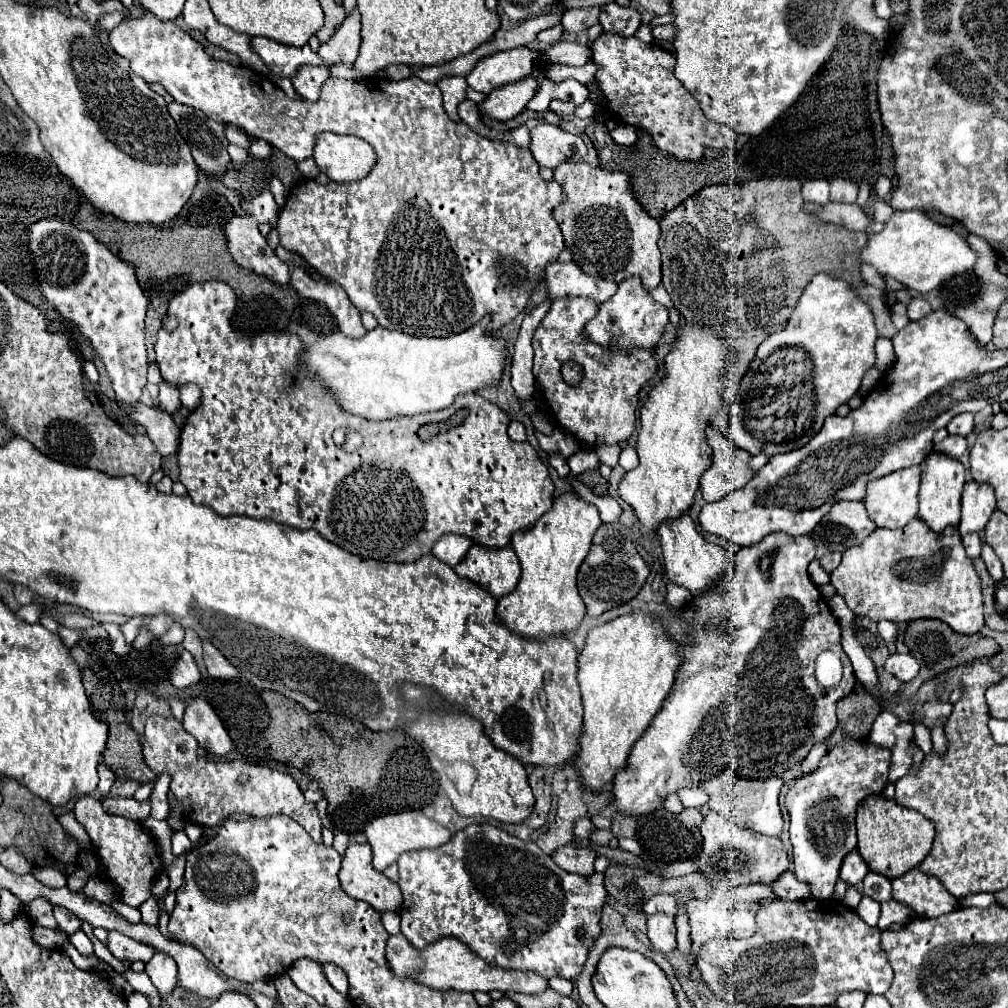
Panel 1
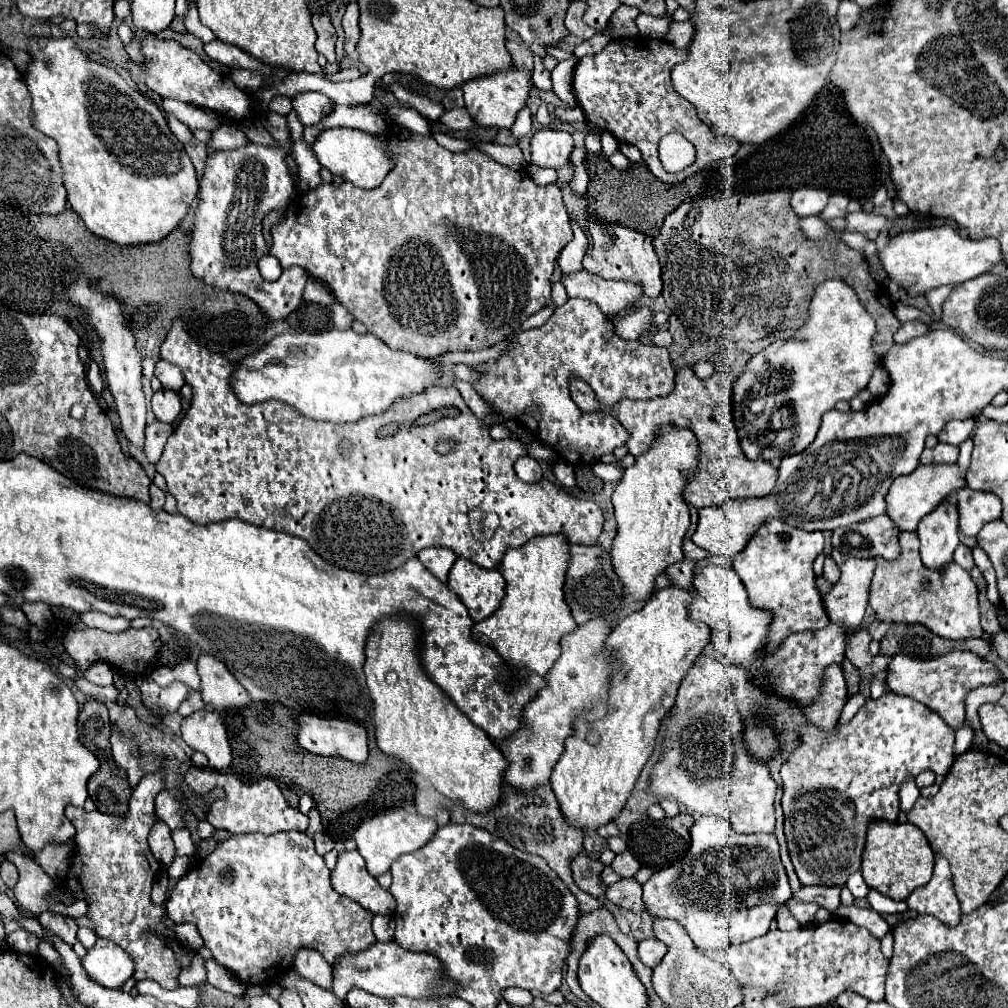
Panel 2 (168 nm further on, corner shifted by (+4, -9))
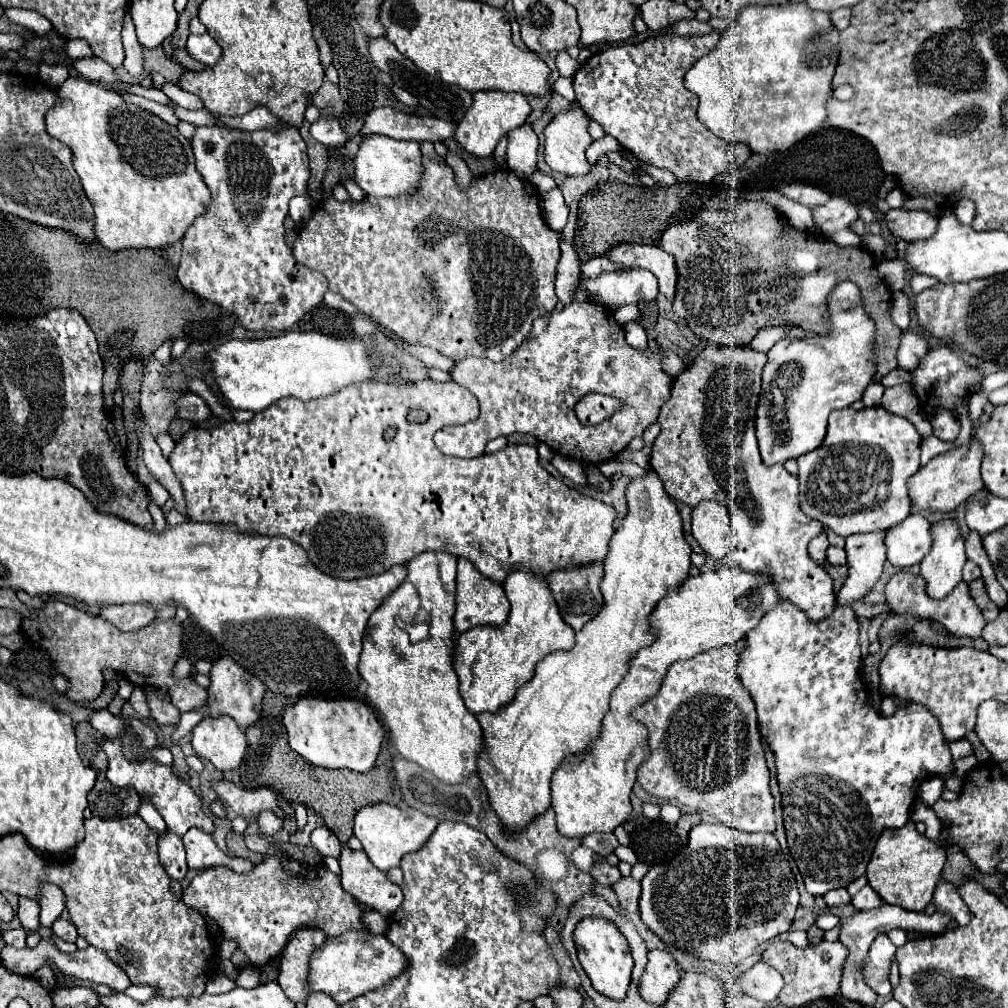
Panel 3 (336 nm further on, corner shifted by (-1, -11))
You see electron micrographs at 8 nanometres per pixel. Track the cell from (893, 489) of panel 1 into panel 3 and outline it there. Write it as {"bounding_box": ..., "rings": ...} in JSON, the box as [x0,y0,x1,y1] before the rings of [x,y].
{"bounding_box":[908,439,984,513],"rings":[[[972,439],[968,445],[960,449],[952,449],[952,453],[944,453],[928,461],[928,465],[924,465],[918,473],[914,473],[908,479],[908,497],[912,501],[912,507],[920,511],[934,511],[934,513],[936,511],[948,513],[956,509],[970,495],[984,489],[980,477],[980,461],[982,461],[982,449],[976,439]]]}

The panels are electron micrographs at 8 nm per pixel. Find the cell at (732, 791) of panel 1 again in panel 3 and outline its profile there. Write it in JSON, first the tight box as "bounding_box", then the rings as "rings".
{"bounding_box":[634,645,776,833],"rings":[[[726,645],[726,647],[718,647],[718,649],[710,649],[710,651],[704,651],[696,657],[690,657],[690,659],[684,659],[684,661],[678,661],[674,665],[670,665],[666,677],[664,677],[664,685],[662,685],[662,691],[648,703],[644,703],[644,707],[640,707],[636,713],[634,713],[634,719],[640,721],[642,725],[646,725],[648,729],[648,739],[650,739],[650,759],[640,765],[638,769],[638,783],[654,797],[658,799],[666,799],[666,801],[676,801],[676,803],[682,803],[694,811],[704,811],[712,817],[716,817],[720,823],[728,825],[728,827],[734,827],[734,829],[740,829],[740,831],[746,831],[746,833],[760,833],[760,831],[768,831],[768,833],[774,833],[776,825],[774,825],[774,797],[770,793],[770,771],[768,771],[768,765],[766,765],[766,757],[764,757],[764,749],[760,745],[760,731],[758,731],[758,723],[756,723],[756,707],[754,707],[754,701],[750,697],[750,693],[744,689],[742,681],[740,681],[740,675],[738,675],[738,661],[740,661],[740,647],[738,645]]]}

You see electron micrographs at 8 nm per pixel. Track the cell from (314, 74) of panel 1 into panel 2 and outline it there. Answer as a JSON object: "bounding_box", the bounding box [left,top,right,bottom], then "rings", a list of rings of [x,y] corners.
{"bounding_box":[293,93,333,127],"rings":[[[297,93],[293,97],[293,109],[303,127],[319,125],[333,111],[333,107],[333,101],[323,93]]]}

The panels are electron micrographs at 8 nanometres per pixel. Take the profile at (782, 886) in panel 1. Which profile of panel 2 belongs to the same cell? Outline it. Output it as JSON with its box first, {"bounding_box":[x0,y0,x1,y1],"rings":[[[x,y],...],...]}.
{"bounding_box":[793,887,839,911],"rings":[[[801,887],[793,897],[801,901],[813,901],[827,911],[833,911],[839,905],[839,887]]]}

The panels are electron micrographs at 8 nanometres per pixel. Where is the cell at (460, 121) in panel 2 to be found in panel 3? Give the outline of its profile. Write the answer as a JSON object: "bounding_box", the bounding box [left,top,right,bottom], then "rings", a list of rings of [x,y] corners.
{"bounding_box":[344,107,456,157],"rings":[[[378,107],[374,109],[362,127],[362,131],[346,143],[344,157],[354,157],[360,139],[368,133],[386,135],[392,139],[412,139],[412,141],[444,141],[454,137],[456,123],[440,119],[440,117],[418,117],[394,107]]]}

